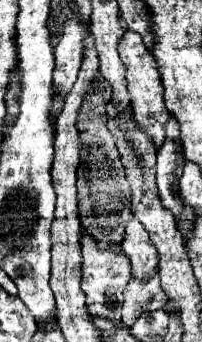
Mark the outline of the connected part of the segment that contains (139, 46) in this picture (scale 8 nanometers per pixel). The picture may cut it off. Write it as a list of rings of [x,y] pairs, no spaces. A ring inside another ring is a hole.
[[[129,30],[125,32],[125,36],[121,40],[119,54],[121,54],[123,64],[127,66],[127,84],[129,84],[129,94],[133,98],[135,122],[147,134],[147,138],[155,144],[155,148],[159,150],[165,142],[165,124],[169,120],[169,112],[167,112],[165,102],[163,102],[163,86],[161,86],[161,78],[157,74],[155,58],[145,48],[141,36],[137,32],[129,32]]]

